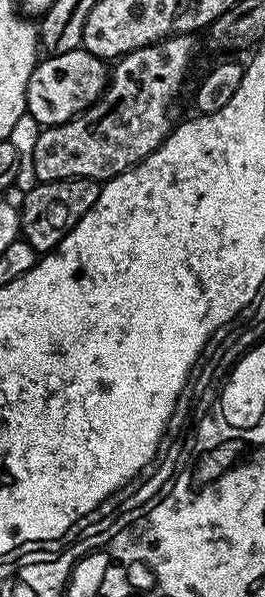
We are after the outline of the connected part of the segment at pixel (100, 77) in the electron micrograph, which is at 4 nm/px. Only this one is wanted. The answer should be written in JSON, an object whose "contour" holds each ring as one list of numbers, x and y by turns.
{"contour":[[76,49,63,54,51,54,43,57,37,63,28,80,26,113,30,118,34,117,39,127,59,126,75,118,79,112,86,110,93,102,106,91,108,81,108,66,103,59,92,56,84,49]]}

